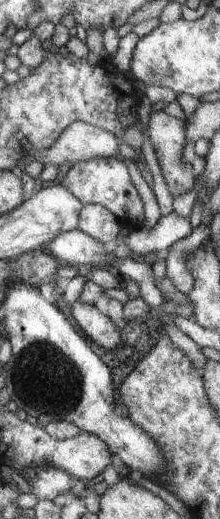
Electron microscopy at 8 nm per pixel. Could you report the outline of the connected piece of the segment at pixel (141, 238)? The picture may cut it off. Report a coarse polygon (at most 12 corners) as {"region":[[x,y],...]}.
{"region":[[171,212],[156,225],[132,228],[127,249],[164,252],[190,237],[190,217]]}

